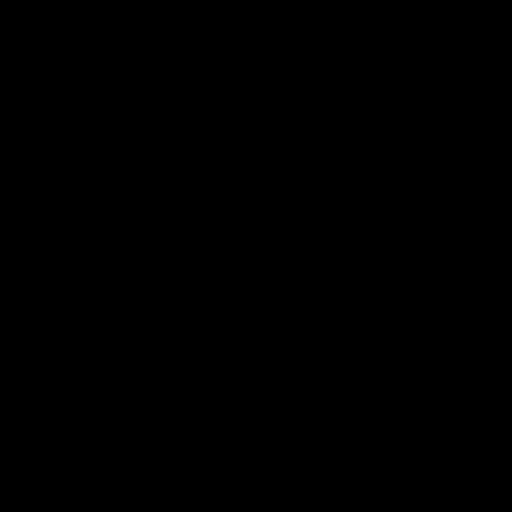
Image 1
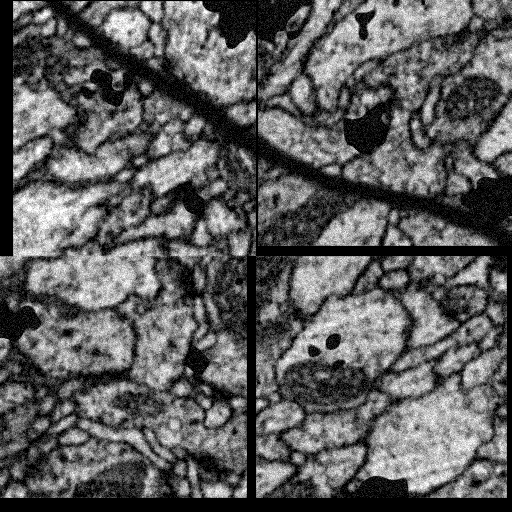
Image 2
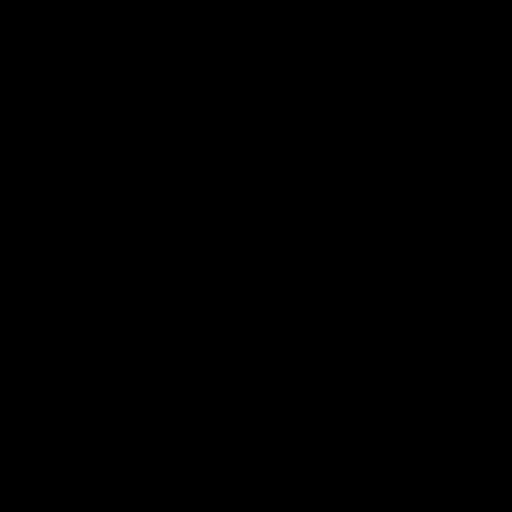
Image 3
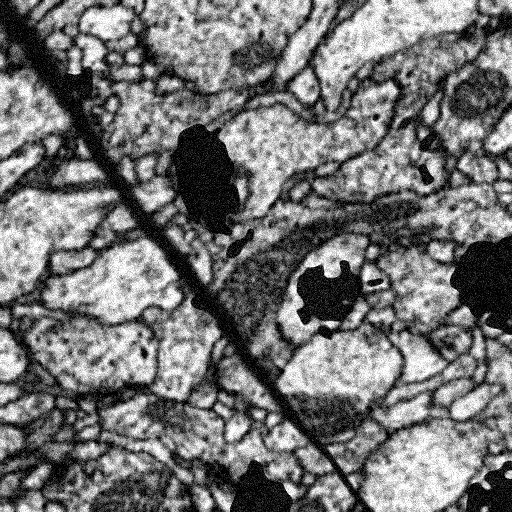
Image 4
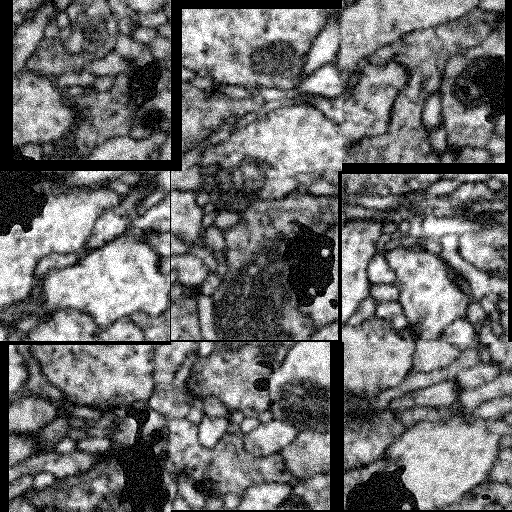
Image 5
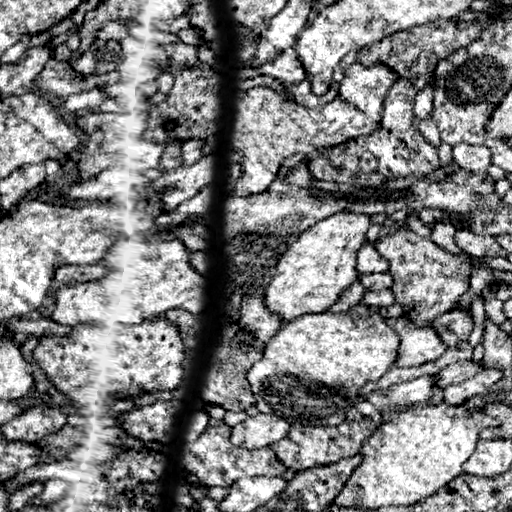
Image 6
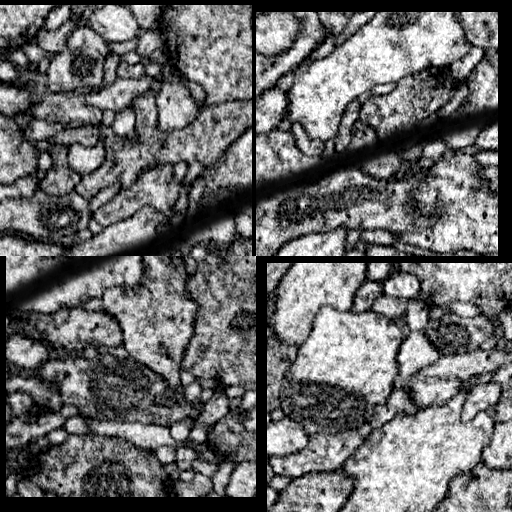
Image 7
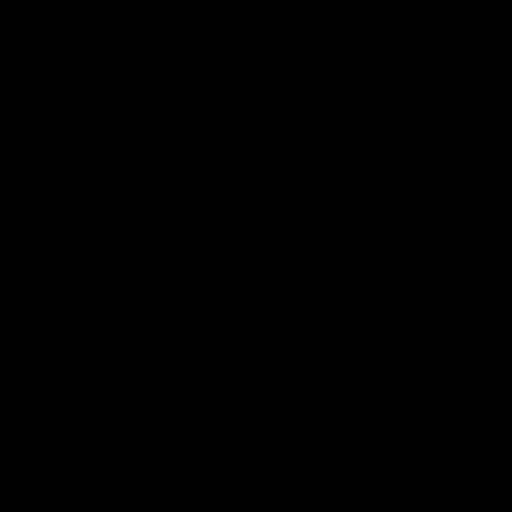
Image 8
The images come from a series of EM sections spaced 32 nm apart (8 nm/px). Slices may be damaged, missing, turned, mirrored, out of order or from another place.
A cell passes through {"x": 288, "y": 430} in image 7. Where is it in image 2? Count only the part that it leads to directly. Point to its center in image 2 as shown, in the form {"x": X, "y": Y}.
{"x": 278, "y": 419}

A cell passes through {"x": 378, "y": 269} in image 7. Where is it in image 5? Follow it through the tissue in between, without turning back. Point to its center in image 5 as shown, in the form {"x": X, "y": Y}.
{"x": 380, "y": 273}

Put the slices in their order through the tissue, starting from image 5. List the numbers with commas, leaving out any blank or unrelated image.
5, 6, 4, 2, 7

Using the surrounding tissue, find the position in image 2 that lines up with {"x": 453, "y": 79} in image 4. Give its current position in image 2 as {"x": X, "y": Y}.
{"x": 450, "y": 82}

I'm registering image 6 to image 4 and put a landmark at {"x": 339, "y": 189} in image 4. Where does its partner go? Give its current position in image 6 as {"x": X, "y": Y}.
{"x": 336, "y": 172}

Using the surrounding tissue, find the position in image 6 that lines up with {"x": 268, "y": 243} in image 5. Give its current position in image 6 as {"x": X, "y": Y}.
{"x": 242, "y": 235}

